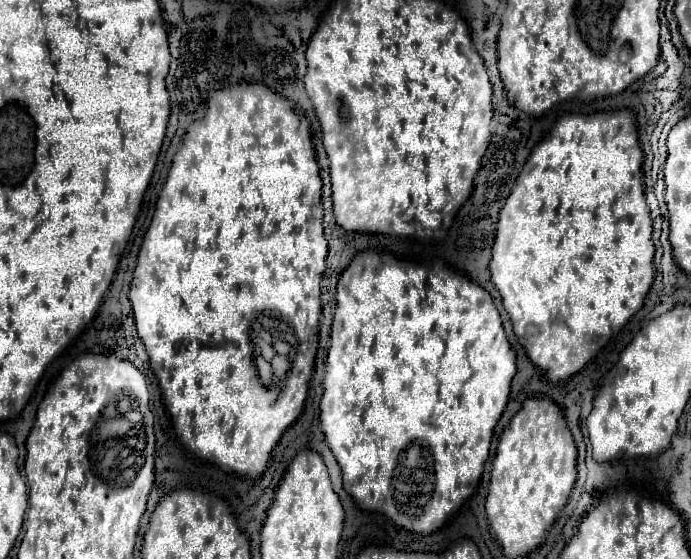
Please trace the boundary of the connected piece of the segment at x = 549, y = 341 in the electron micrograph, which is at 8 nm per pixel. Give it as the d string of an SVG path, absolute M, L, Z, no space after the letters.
M627 109L623 111L613 111L611 115L583 115L577 113L567 113L555 123L551 133L531 151L527 163L523 165L523 171L519 173L519 179L507 197L507 203L503 211L499 213L499 223L497 223L497 235L493 243L493 253L489 261L489 271L491 271L491 281L501 293L503 307L511 317L513 331L519 337L519 343L527 351L529 359L543 369L545 377L553 383L559 385L567 381L571 375L579 373L589 359L593 359L613 337L615 331L621 331L621 327L643 307L645 297L651 289L653 283L653 247L652 241L652 219L649 215L649 207L645 201L645 191L643 191L643 173L641 173L641 163L643 163L643 151L639 147L639 135L635 129L635 115Z

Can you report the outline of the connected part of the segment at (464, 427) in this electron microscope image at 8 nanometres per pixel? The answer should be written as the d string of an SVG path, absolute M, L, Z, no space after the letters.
M363 251L369 255L369 263L357 263L353 259L351 267L341 275L337 285L337 309L331 325L331 347L327 353L327 373L323 379L323 399L321 399L321 429L325 433L325 441L331 447L341 471L343 471L343 487L355 499L355 503L365 511L383 513L395 527L405 529L409 533L433 533L437 531L451 515L455 515L461 505L475 493L483 463L489 457L489 445L493 437L493 427L497 425L509 397L509 385L517 371L515 353L505 337L501 327L499 311L493 305L491 295L471 281L465 275L449 271L443 263L433 263L431 267L423 267L417 263L399 261L391 255L381 255L373 251Z

